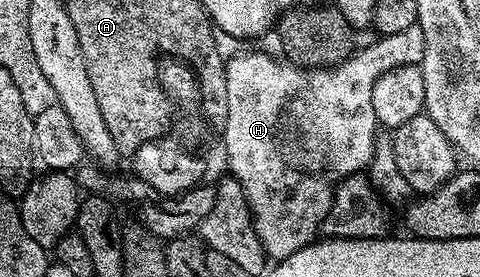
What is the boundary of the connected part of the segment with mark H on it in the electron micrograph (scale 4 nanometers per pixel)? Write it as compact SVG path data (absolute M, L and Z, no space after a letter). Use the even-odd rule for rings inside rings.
M417 25L402 33L376 37L369 47L353 50L336 67L297 67L260 49L245 50L227 60L222 142L228 154L228 171L244 190L244 199L252 212L252 227L269 260L290 257L321 234L320 226L332 211L336 186L339 183L341 186L351 175L363 172L376 151L378 124L372 108L374 83L390 69L418 65L423 56L424 38Z

